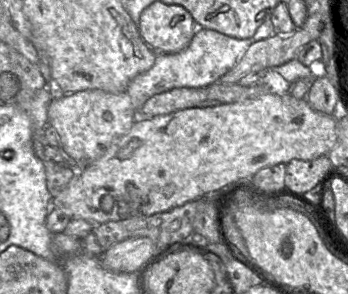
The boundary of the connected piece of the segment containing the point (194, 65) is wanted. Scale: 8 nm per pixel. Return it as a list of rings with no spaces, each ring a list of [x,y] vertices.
[[[266,19],[255,34],[247,39],[238,39],[214,30],[198,27],[186,49],[174,54],[156,52],[154,65],[149,70],[133,78],[126,92],[129,94],[136,111],[139,111],[144,103],[156,94],[174,88],[202,88],[209,86],[219,81],[225,73],[231,70],[253,43],[274,35],[271,19]]]

